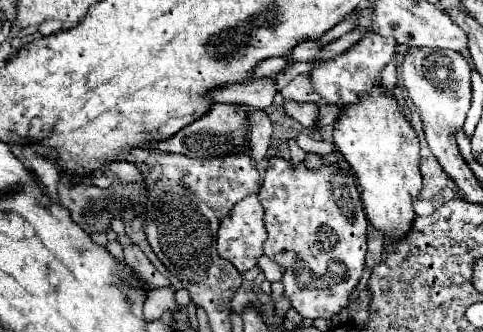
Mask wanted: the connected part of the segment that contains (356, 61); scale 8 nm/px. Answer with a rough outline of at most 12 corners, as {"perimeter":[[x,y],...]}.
{"perimeter":[[367,32],[311,72],[327,104],[353,104],[381,82],[395,40]]}

